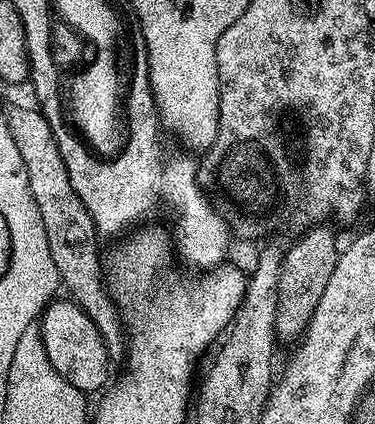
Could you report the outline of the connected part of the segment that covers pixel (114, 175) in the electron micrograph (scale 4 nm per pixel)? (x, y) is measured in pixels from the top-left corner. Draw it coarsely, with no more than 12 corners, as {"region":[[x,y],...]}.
{"region":[[147,69],[126,94],[111,160],[60,142],[70,184],[101,235],[176,213],[175,253],[204,272],[230,223],[191,153],[164,159]]}

